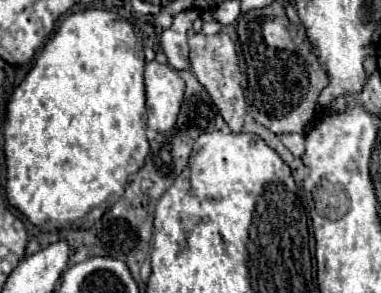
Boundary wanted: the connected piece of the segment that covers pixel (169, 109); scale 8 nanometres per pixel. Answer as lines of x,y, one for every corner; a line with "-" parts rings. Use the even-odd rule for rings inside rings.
152,60
146,64
144,84
148,126
156,132
172,130
184,98
184,80
168,64
158,64

